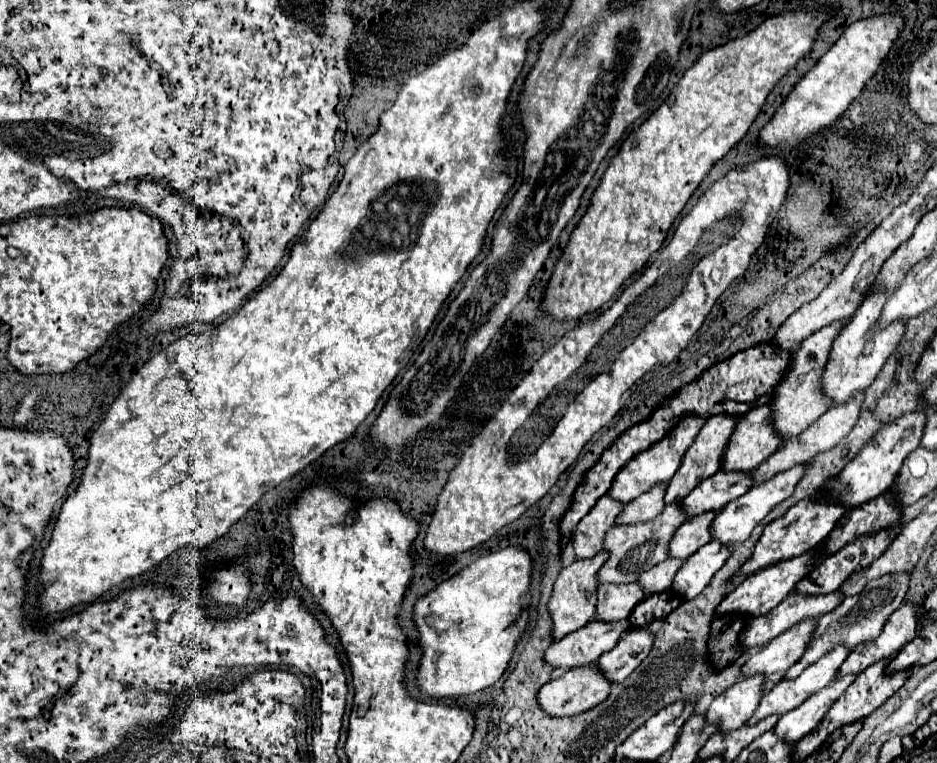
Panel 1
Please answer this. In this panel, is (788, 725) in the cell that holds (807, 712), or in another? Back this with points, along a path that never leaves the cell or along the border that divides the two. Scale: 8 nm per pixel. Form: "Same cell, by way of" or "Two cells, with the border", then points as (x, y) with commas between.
Same cell, by way of (801, 725)

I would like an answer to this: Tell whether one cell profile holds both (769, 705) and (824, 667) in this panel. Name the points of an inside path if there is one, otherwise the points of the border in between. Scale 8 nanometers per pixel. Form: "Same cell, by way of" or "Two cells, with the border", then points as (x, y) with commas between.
Same cell, by way of (800, 698), (800, 691)

